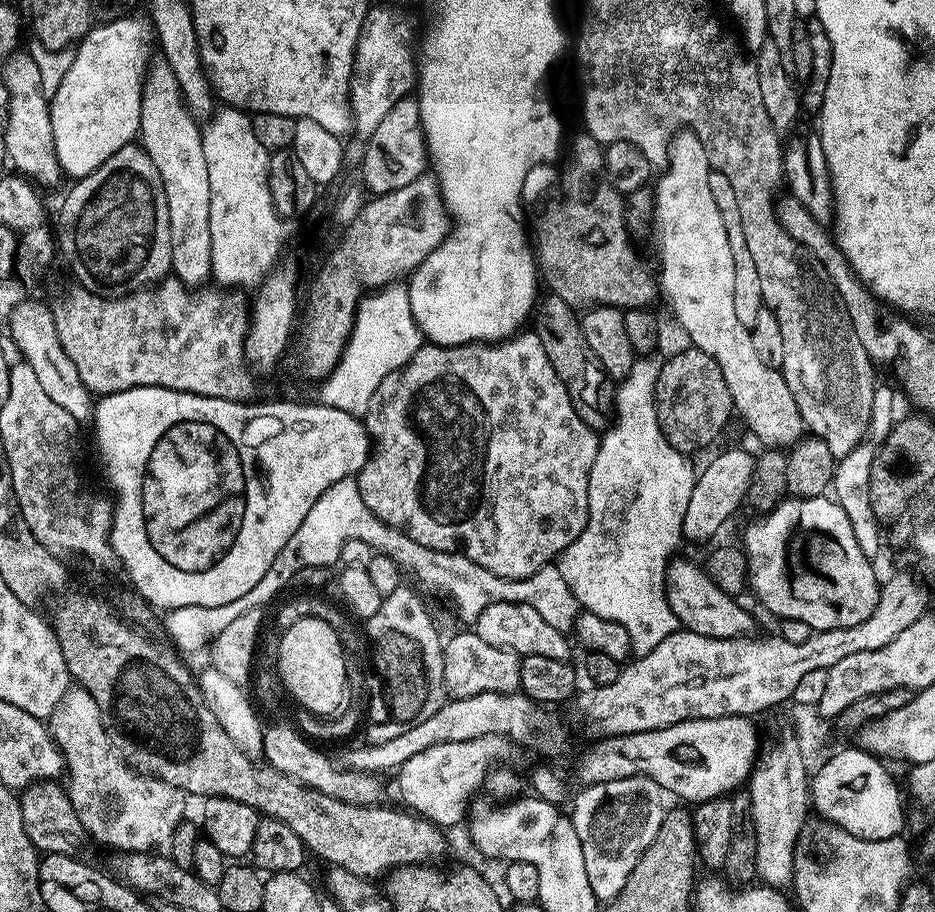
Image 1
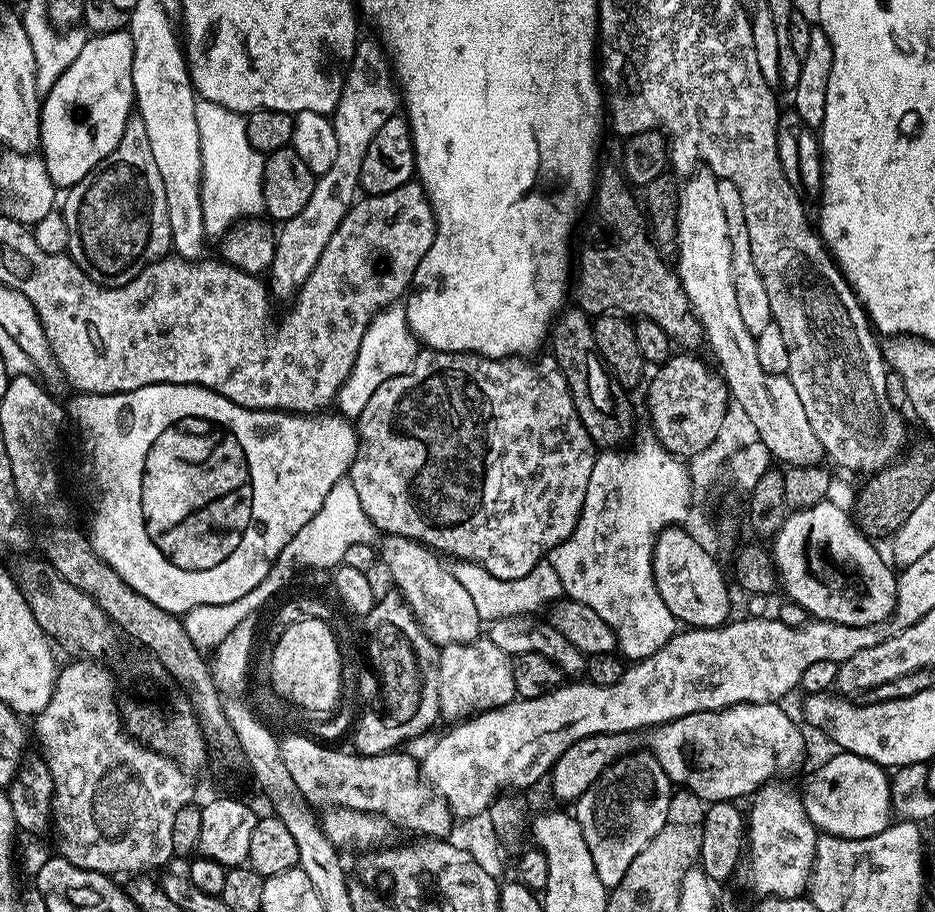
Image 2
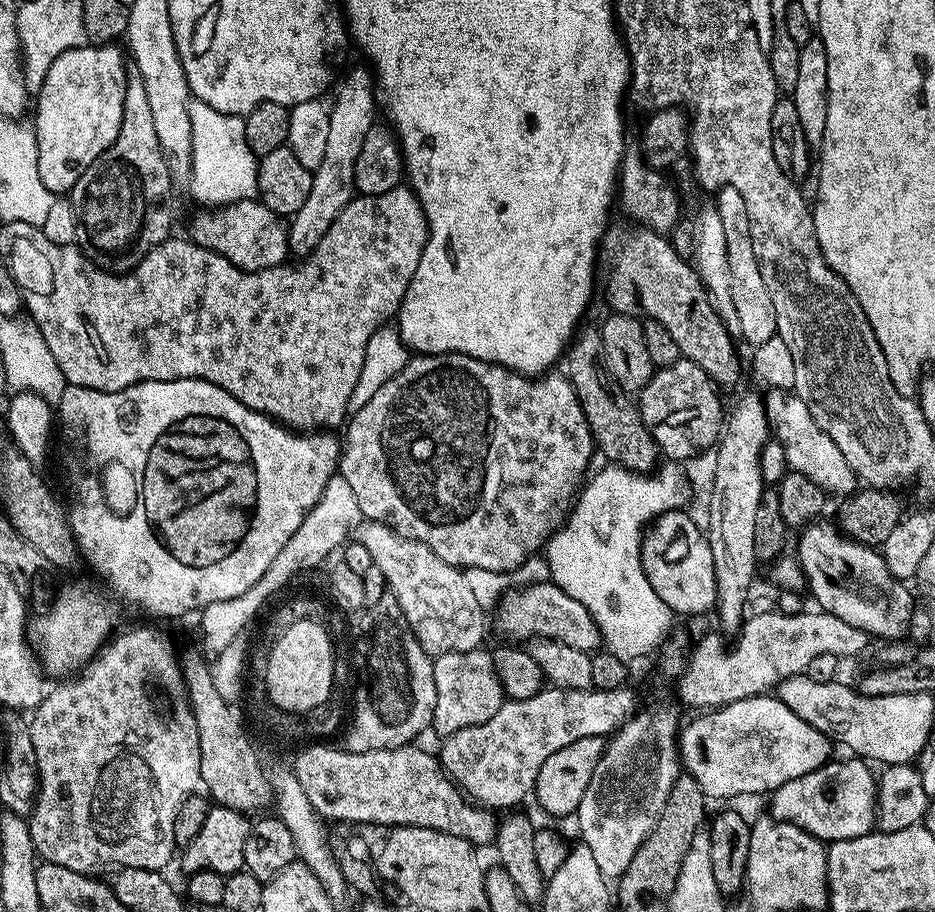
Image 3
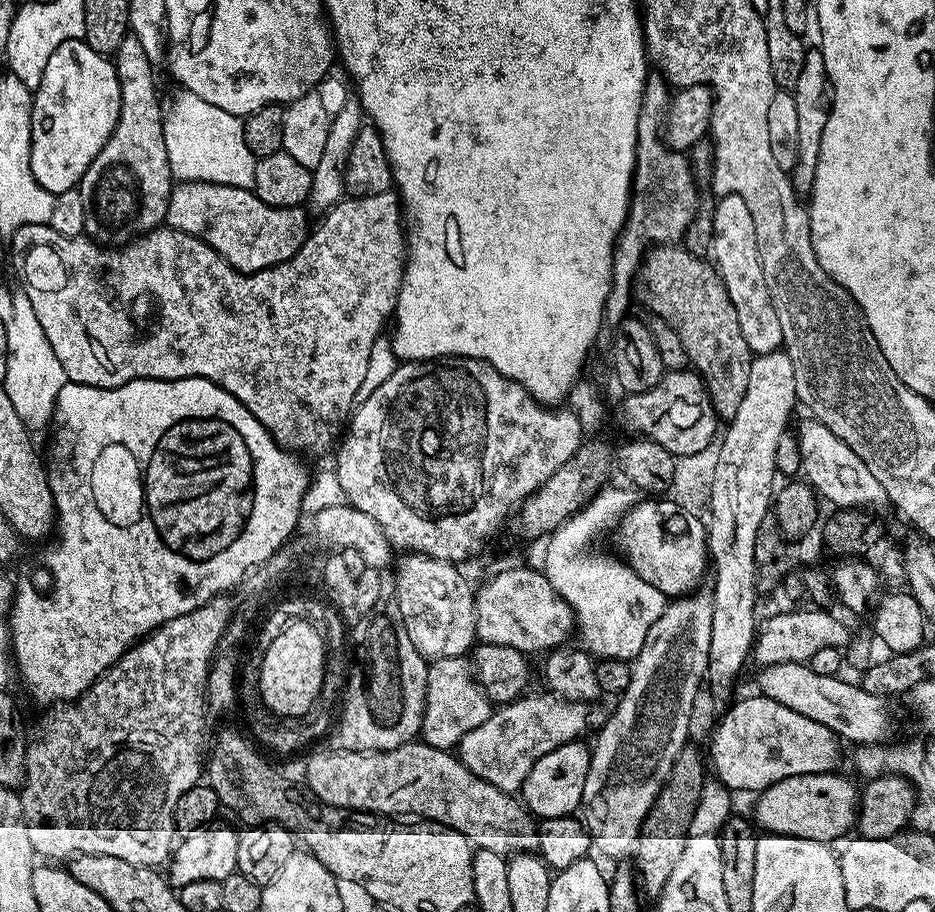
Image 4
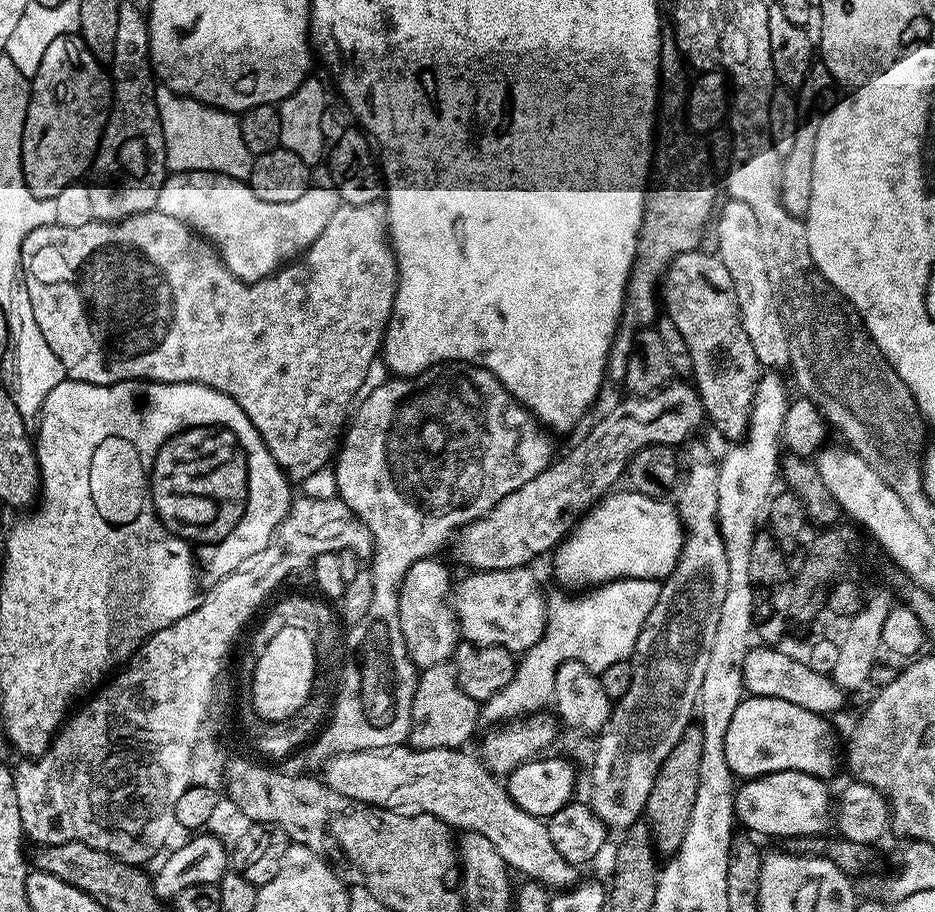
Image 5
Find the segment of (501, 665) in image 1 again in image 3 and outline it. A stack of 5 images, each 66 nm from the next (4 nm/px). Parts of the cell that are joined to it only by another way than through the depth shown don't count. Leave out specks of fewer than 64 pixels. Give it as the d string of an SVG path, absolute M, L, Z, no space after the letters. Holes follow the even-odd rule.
M478 647L464 653L442 653L433 659L436 701L430 728L440 738L453 736L458 730L466 730L482 722L490 722L490 718L494 718L494 714L498 714L505 704L506 695L496 675L493 653L484 651L483 647Z

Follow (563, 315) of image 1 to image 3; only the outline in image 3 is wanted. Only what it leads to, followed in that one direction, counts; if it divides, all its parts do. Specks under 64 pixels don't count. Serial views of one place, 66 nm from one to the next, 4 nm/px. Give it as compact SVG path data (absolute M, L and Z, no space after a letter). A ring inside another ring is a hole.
M584 326L577 331L562 357L562 368L586 414L586 422L592 431L592 439L599 455L601 452L608 459L605 461L611 462L617 468L625 468L631 472L651 473L657 467L656 459L661 459L662 453L656 447L650 430L642 422L639 411L608 412L609 381L606 379L606 369L600 354L599 327Z

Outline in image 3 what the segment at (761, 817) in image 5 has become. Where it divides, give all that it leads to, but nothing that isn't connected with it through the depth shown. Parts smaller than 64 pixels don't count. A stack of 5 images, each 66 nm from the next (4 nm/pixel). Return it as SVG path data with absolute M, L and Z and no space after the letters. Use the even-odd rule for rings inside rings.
M837 760L778 786L771 793L771 819L785 820L821 842L853 840L873 831L878 820L877 777L860 760Z

